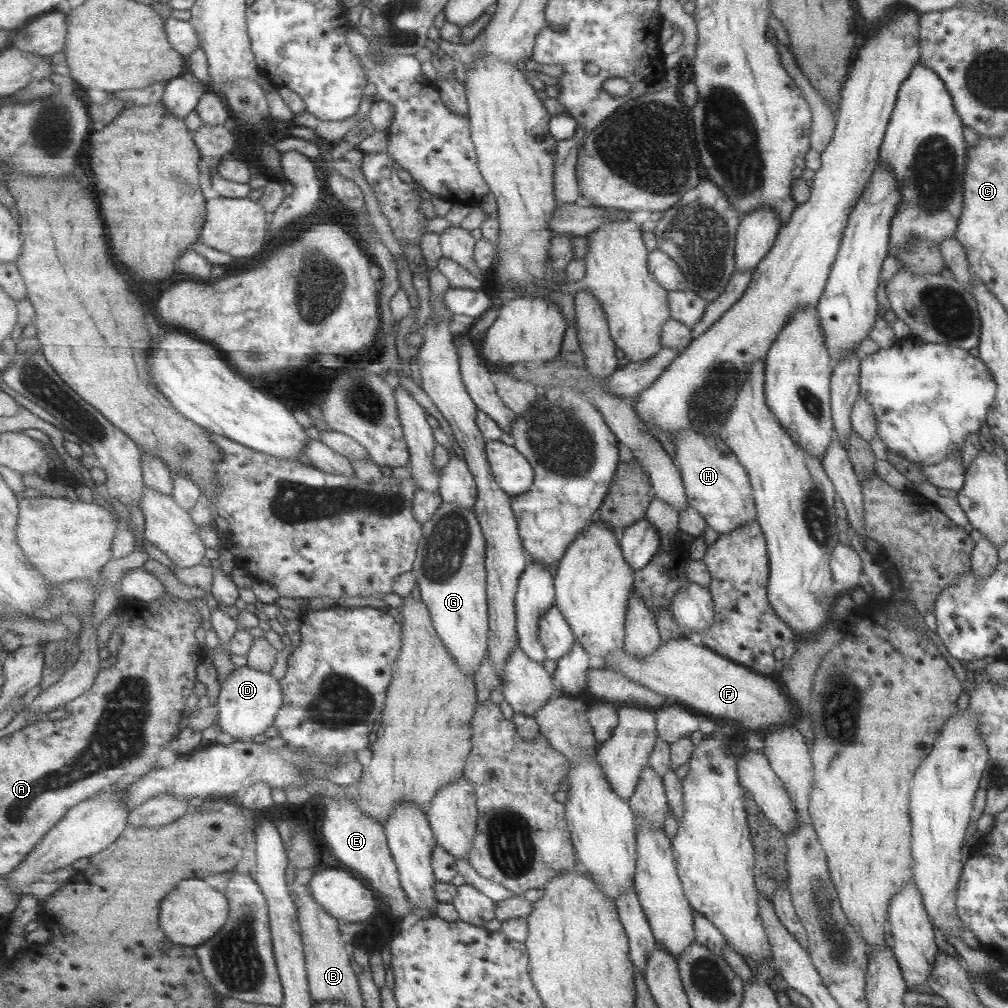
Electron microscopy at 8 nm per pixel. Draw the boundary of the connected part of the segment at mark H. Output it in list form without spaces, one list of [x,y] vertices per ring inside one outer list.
[[[679,430],[672,436],[672,440],[688,505],[703,516],[707,527],[722,536],[736,531],[746,523],[757,521],[757,508],[747,469],[718,435],[704,436],[693,430]]]

